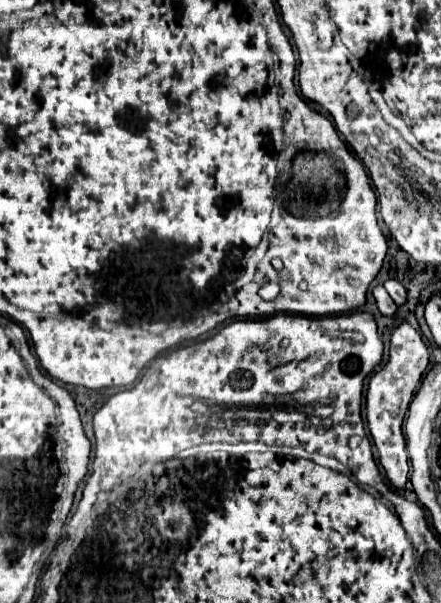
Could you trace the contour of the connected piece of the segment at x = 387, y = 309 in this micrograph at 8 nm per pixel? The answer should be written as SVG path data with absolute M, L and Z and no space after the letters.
M376 285L372 293L374 293L374 297L376 297L376 303L378 303L378 309L380 309L380 313L382 313L382 315L388 315L388 317L392 317L392 315L396 313L398 305L396 305L396 303L392 301L392 297L386 293L384 285Z

